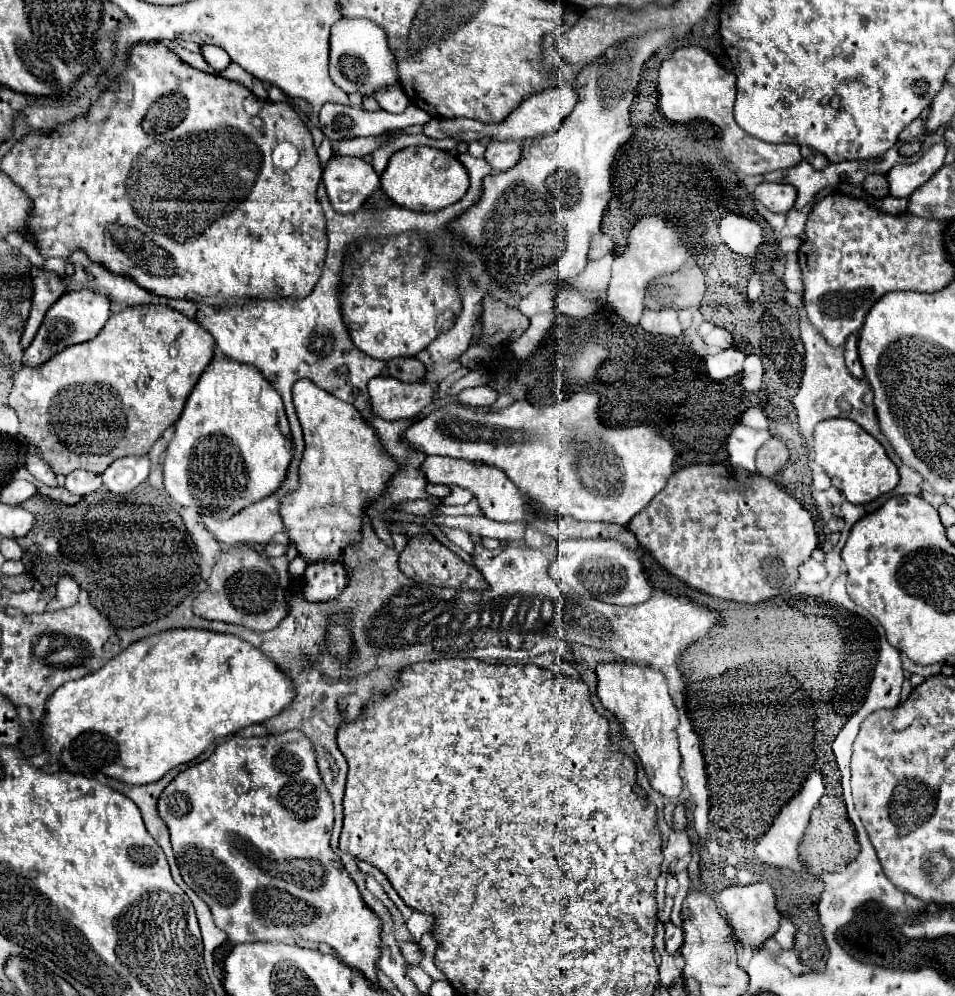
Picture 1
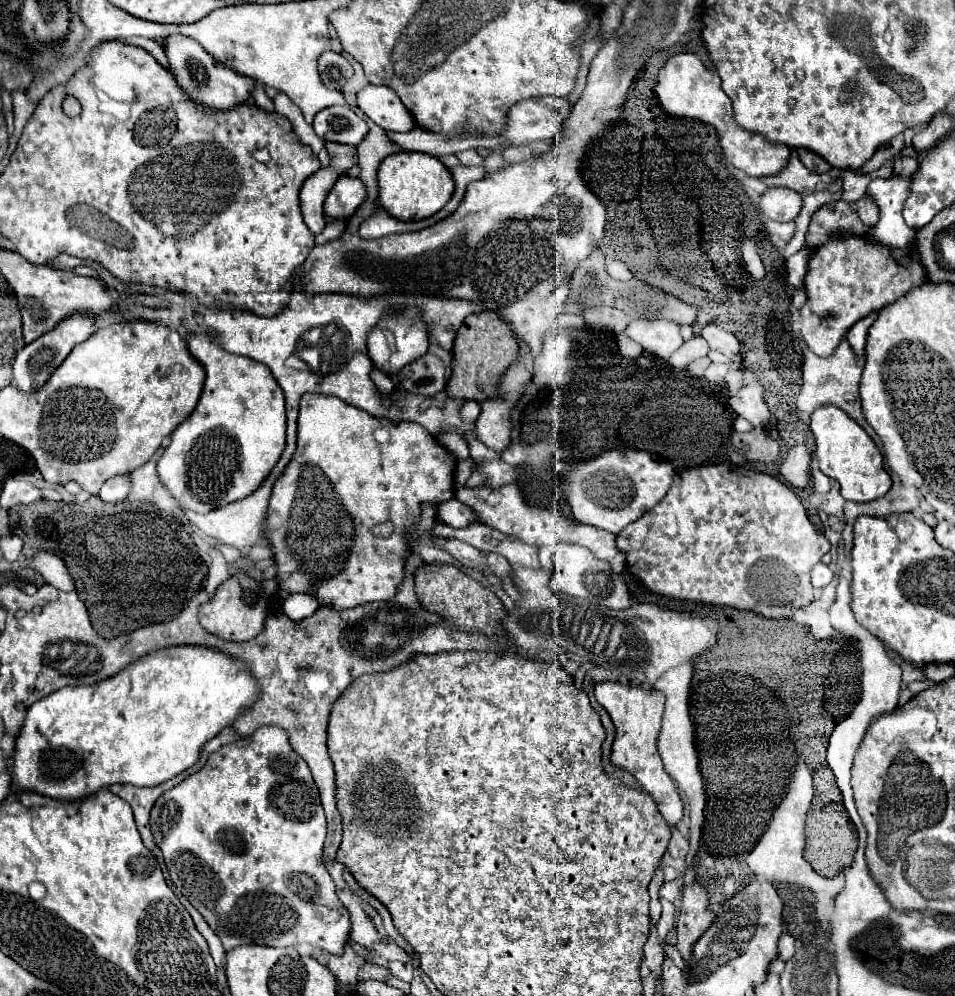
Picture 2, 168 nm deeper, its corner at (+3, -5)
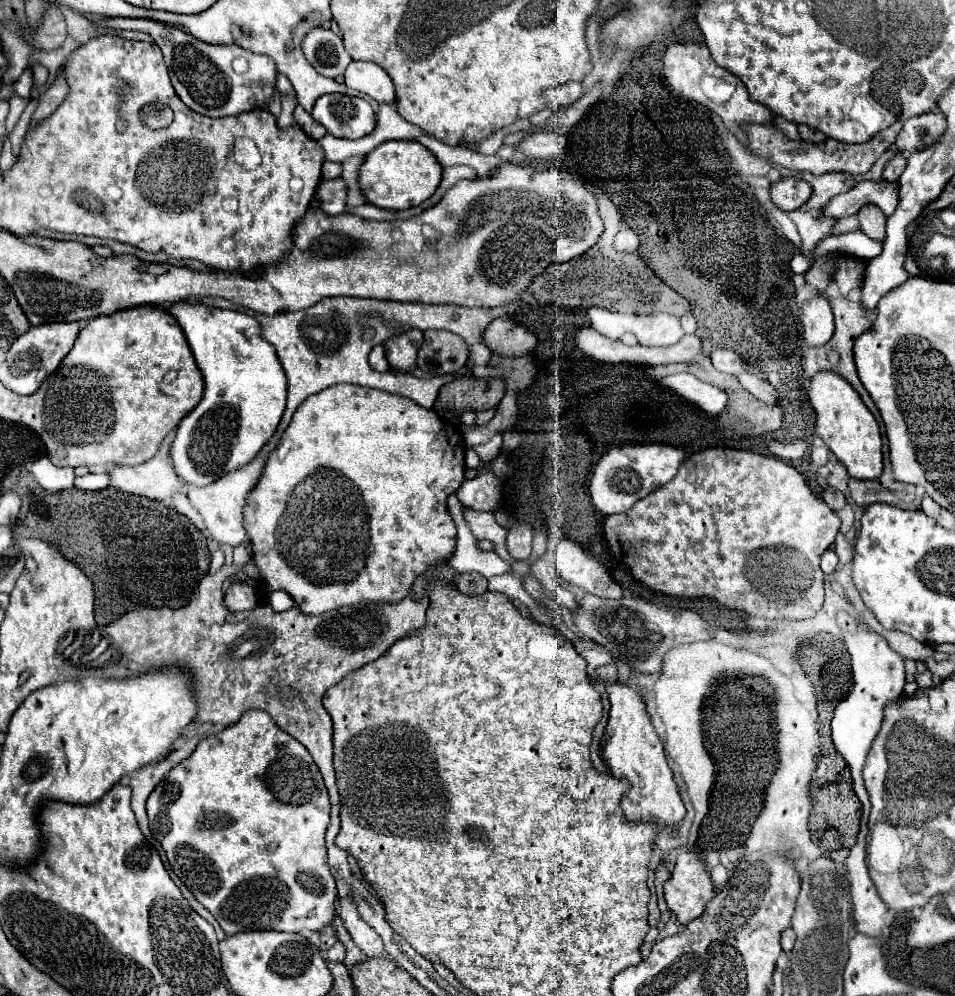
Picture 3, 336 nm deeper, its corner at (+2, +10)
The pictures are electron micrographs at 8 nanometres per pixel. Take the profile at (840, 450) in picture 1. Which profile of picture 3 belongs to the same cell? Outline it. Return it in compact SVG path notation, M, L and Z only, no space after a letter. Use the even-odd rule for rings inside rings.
M822 370L812 376L810 402L816 412L816 432L848 468L852 478L874 480L882 474L882 436L872 412L864 406L858 392L836 372Z

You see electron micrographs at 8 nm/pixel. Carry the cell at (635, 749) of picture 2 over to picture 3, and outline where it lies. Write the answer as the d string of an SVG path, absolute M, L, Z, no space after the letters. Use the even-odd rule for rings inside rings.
M608 684L606 686L610 698L610 716L600 740L602 758L608 764L608 772L614 778L628 780L630 790L620 800L622 812L630 822L648 822L654 820L658 828L672 826L676 828L678 822L684 818L686 808L678 794L678 786L672 778L672 770L666 762L664 746L652 728L652 722L644 710L644 702L636 690L626 684Z

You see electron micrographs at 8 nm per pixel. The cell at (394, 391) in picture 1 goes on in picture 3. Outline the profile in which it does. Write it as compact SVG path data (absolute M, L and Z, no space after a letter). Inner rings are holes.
M378 344L370 350L370 366L378 372L388 372L390 370L390 366L386 362L386 356L384 356L384 346L382 344Z

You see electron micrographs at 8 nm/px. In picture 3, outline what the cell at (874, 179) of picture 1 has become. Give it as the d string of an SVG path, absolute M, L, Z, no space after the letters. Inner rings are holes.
M868 204L858 212L858 218L860 218L860 230L868 238L884 242L884 238L886 238L886 216L880 212L880 208L876 208L874 204Z

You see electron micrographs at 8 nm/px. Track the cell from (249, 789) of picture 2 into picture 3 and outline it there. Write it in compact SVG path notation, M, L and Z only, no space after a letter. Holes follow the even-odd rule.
M248 710L236 724L224 728L218 734L212 734L212 736L200 740L196 750L184 762L174 766L166 774L166 780L154 788L154 792L148 796L146 810L148 810L148 818L150 818L150 830L154 832L156 840L162 844L172 872L190 888L194 898L218 920L218 924L226 932L226 936L232 936L232 934L244 932L244 930L280 930L280 932L300 932L304 928L322 930L336 916L336 900L338 900L336 882L334 882L332 874L328 872L326 846L324 846L324 834L326 834L326 828L330 822L328 790L324 786L318 766L314 764L312 756L308 754L308 750L298 740L294 740L290 734L284 734L274 724L274 720L268 716L268 712Z

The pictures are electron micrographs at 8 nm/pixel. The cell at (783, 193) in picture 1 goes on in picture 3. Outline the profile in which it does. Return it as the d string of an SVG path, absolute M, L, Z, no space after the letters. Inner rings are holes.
M782 178L772 184L772 202L782 210L798 210L812 194L812 186L798 178Z

